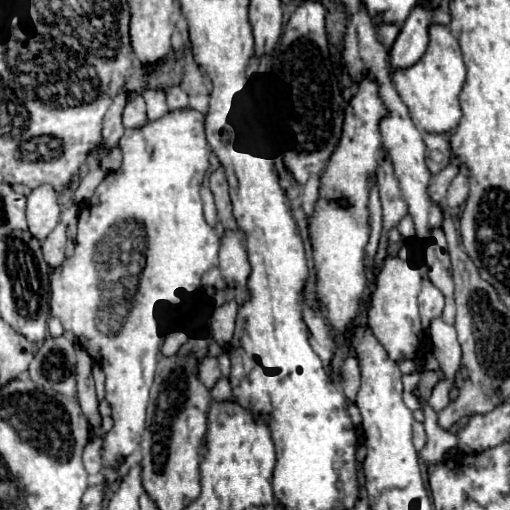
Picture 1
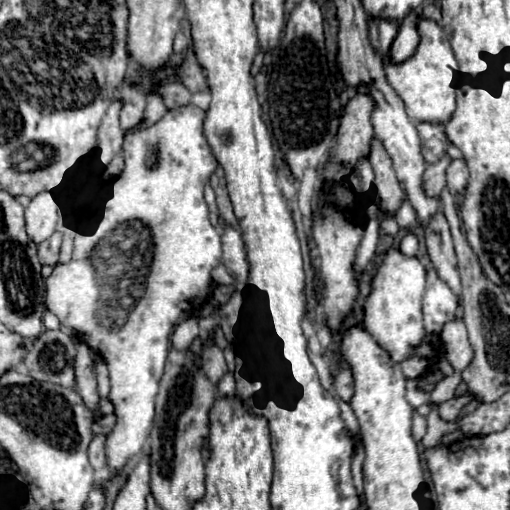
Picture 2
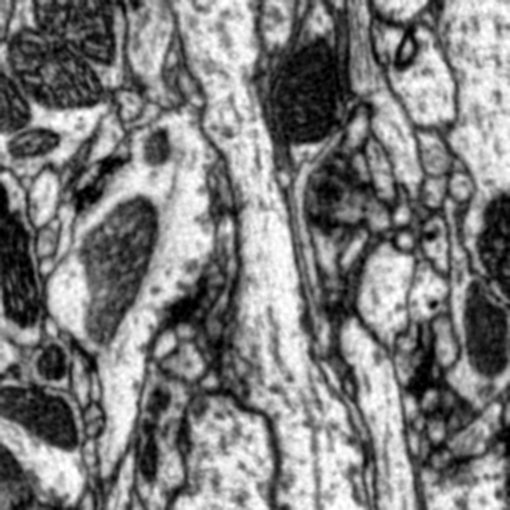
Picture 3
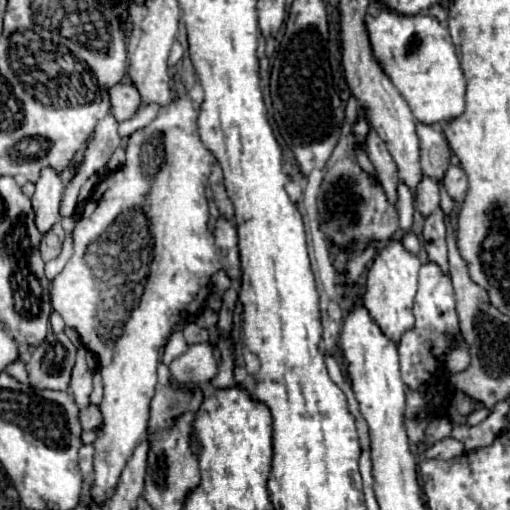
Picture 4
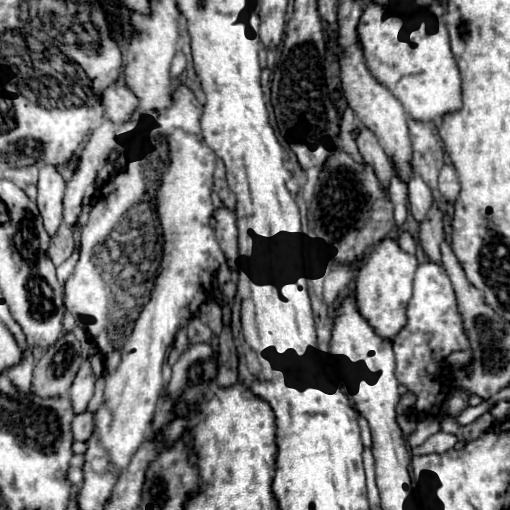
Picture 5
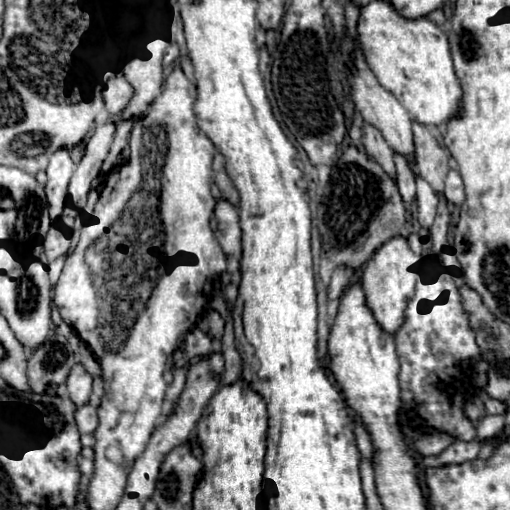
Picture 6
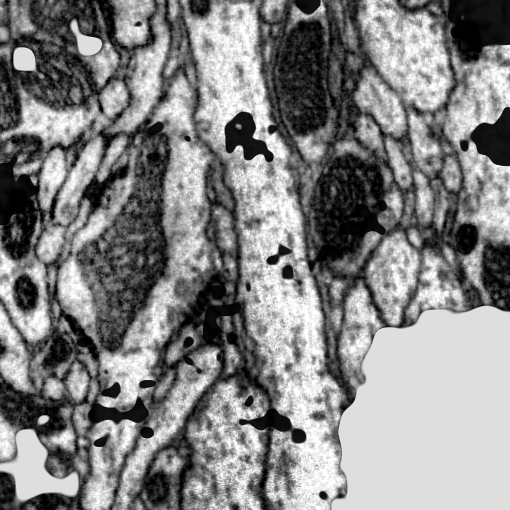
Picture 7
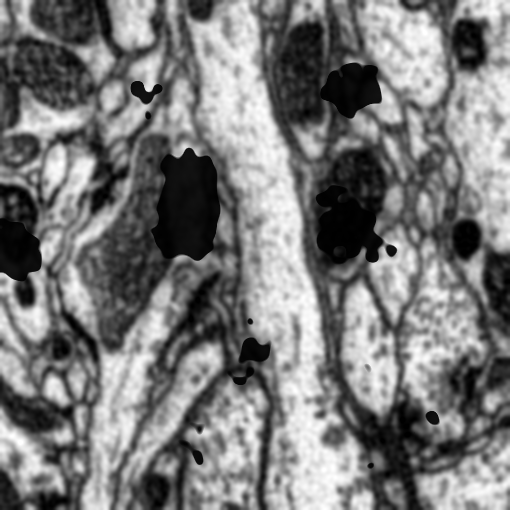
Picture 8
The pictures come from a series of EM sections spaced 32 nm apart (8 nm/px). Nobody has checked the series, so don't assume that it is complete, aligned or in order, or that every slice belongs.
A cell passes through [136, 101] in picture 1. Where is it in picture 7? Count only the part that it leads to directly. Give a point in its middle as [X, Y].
[116, 97]

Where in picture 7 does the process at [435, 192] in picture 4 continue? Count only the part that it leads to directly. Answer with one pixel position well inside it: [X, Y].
[424, 194]

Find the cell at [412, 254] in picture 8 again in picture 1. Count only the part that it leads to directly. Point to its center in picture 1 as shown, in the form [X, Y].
[394, 309]

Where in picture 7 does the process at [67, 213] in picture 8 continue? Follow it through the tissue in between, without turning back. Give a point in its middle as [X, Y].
[90, 156]

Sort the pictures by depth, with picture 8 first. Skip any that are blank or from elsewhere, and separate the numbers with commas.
8, 7, 6, 5, 4, 3, 2, 1

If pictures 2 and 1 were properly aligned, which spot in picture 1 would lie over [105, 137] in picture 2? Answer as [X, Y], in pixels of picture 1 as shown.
[106, 132]

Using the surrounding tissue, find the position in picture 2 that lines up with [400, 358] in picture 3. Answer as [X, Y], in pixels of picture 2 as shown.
[409, 360]

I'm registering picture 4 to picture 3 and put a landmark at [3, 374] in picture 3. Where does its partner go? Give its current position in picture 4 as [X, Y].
[4, 373]

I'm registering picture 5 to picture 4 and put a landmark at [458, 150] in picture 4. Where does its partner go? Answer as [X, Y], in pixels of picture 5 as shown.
[452, 152]

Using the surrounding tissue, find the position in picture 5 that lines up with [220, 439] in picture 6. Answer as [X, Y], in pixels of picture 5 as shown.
[217, 445]

